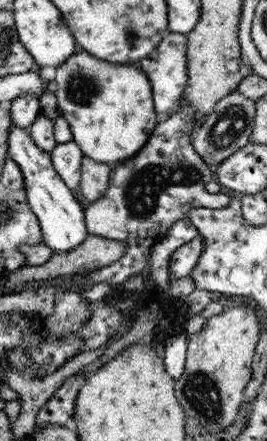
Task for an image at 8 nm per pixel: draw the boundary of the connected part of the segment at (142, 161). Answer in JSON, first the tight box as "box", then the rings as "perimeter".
{"box":[62,104,230,285],"perimeter":[[[190,104],[180,105],[166,121],[156,124],[152,135],[136,155],[112,168],[108,190],[102,199],[92,202],[84,210],[84,221],[88,234],[125,243],[126,254],[110,266],[66,276],[62,278],[65,282],[89,278],[92,284],[102,281],[110,285],[122,284],[124,280],[145,272],[151,247],[164,239],[170,227],[186,218],[192,209],[221,209],[230,204],[225,192],[212,195],[204,188],[213,180],[212,169],[192,145],[191,135],[197,128],[195,109]]]}

